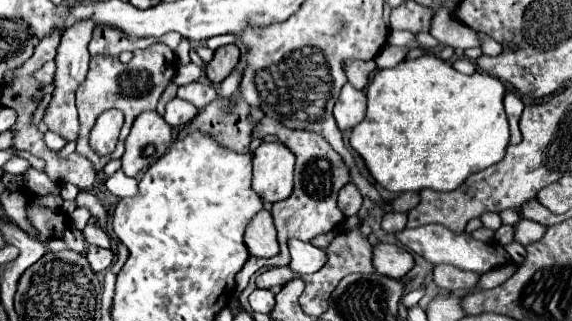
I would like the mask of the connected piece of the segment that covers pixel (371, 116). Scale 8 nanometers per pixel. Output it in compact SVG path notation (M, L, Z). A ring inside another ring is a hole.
M422 55L412 61L402 61L392 69L376 71L370 87L366 89L368 113L362 123L352 129L350 145L358 151L368 165L372 177L388 191L454 191L472 173L478 173L504 157L510 131L502 105L506 87L500 79L476 71L474 75L458 73L446 61L434 55Z

